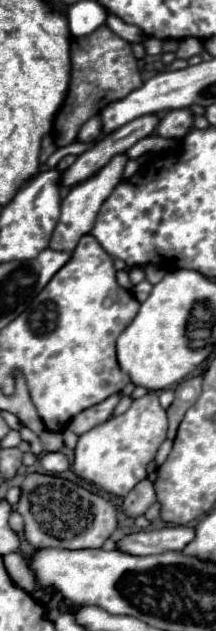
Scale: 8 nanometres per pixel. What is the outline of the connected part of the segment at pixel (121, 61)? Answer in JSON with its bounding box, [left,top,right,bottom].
[53,26,143,146]

